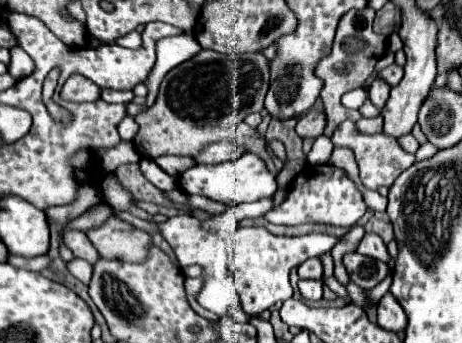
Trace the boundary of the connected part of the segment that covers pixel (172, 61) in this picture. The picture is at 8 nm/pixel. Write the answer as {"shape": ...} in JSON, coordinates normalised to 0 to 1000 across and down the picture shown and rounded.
{"shape":[[[387,96],[374,108],[357,108],[340,125],[340,178],[314,230],[314,248],[323,254],[318,312],[327,312],[327,300],[335,294],[344,248],[348,248],[353,224],[361,219],[361,207],[392,190],[396,178],[413,172],[431,149],[435,149],[435,131],[426,125],[426,114],[413,96]]]}

